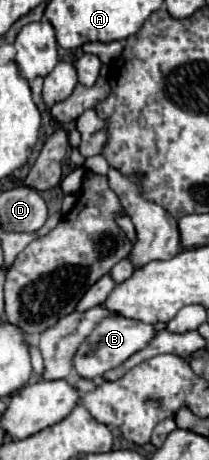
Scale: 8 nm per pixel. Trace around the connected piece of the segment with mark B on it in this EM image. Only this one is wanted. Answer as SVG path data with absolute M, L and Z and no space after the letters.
M127 317L103 319L93 329L89 339L79 347L79 351L75 355L75 369L85 379L101 377L105 371L119 367L127 357L131 357L141 347L145 347L145 343L149 343L149 339L153 339L153 335L155 335L153 325L147 325L147 323L141 323L141 321L135 321L135 319L127 319Z

